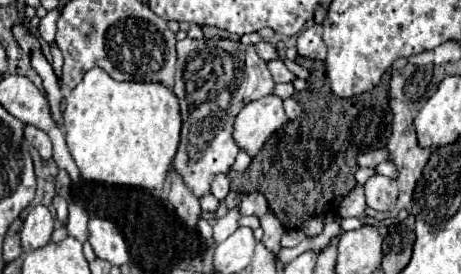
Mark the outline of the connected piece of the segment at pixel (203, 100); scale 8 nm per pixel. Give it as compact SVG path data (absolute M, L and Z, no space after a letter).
M184 39L176 43L176 51L178 51L178 67L176 67L176 83L174 83L174 93L180 101L180 109L182 109L182 139L180 139L180 147L178 153L174 157L174 171L182 177L182 181L186 183L186 187L200 199L210 191L210 183L218 173L228 173L238 147L234 145L232 139L232 125L234 125L234 117L238 115L238 109L242 109L242 105L262 99L264 95L272 93L274 89L274 81L270 77L270 71L266 69L266 61L262 61L256 53L252 45L242 45L240 41L230 41L230 39L220 39L220 41L194 41L194 39Z

